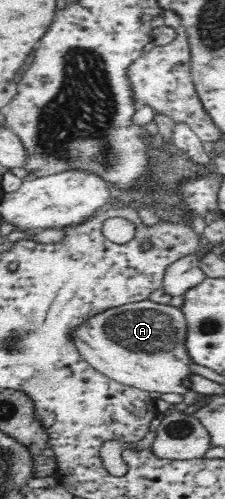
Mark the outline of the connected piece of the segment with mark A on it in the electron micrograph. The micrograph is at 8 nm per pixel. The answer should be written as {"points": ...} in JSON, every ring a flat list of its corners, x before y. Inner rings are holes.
{"points":[[147,299,138,303,126,304,106,310,104,313,101,313,100,316,93,317,91,321,87,322,87,324,81,325,80,328,72,334,72,338,75,338,76,347,80,350,80,355,87,362,89,362,93,368,96,368,101,374,104,374,106,377,120,382,121,384,133,386,139,390,144,390,148,393,161,392,161,394,169,394,169,392,175,392,175,394,182,394,185,396,185,394,189,394,189,392,191,392,191,387,187,388,187,386,183,386,183,380,189,380,189,378,193,376,193,372,191,372,191,364,194,362,192,355,188,353,188,338,186,337,186,334,188,332,189,325,184,315,183,305,169,306,155,303]]}

